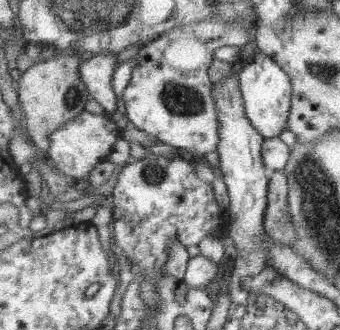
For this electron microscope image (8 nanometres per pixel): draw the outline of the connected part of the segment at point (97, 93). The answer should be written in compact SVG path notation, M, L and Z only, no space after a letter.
M99 53L80 66L91 98L103 106L108 114L118 110L118 94L113 86L117 57L117 53Z

